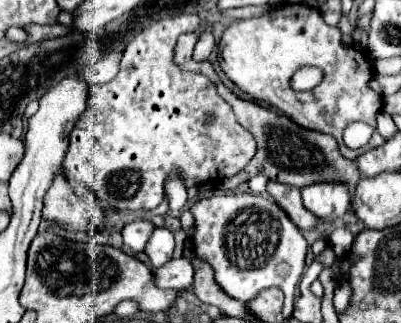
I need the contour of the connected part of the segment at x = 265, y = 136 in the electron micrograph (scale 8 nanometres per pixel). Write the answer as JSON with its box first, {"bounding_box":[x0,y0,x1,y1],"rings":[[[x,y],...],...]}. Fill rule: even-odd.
{"bounding_box":[174,33,360,193],"rings":[[[198,33],[180,35],[178,45],[175,47],[174,62],[183,71],[194,71],[194,73],[206,75],[216,85],[218,93],[232,105],[234,115],[240,121],[240,125],[244,125],[256,139],[258,151],[256,151],[254,159],[248,163],[248,167],[244,169],[248,179],[254,175],[264,175],[272,181],[294,185],[294,187],[306,187],[306,185],[322,183],[322,181],[344,181],[350,185],[350,193],[354,193],[354,187],[360,179],[358,167],[354,161],[342,157],[338,143],[336,143],[336,139],[332,139],[332,135],[326,135],[320,131],[308,131],[308,129],[292,123],[292,119],[288,119],[286,115],[282,115],[278,111],[266,109],[266,107],[258,105],[256,101],[246,101],[246,99],[240,99],[238,95],[234,95],[228,87],[222,85],[211,62],[192,59],[196,39],[198,39]]]}

